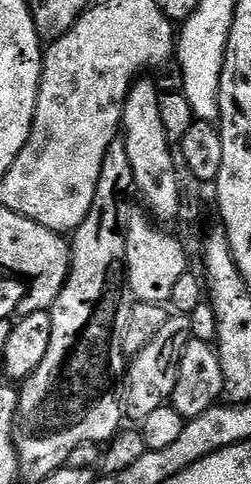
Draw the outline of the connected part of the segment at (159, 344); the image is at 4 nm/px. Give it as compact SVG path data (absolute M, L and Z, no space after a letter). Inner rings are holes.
M169 315L168 320L150 338L150 342L138 355L127 361L126 371L122 381L122 408L132 422L139 422L146 418L158 406L169 403L172 399L172 391L178 382L178 366L182 362L182 350L186 350L189 340L192 339L190 330L190 315Z

